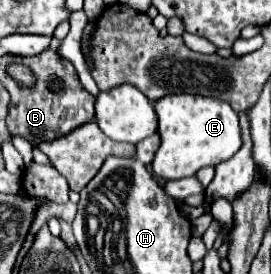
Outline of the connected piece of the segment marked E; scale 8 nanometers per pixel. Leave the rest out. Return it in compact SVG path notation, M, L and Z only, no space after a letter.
M172 94L160 98L154 104L154 110L158 114L160 148L154 156L152 170L164 180L194 176L204 166L216 166L228 160L242 146L238 114L224 100L194 94Z

